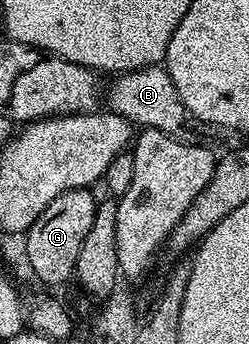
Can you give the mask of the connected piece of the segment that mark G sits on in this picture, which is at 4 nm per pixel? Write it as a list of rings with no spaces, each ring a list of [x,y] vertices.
[[[90,188],[70,189],[57,195],[57,199],[53,199],[53,203],[49,203],[49,207],[45,207],[41,215],[37,215],[25,234],[25,260],[33,267],[36,281],[52,287],[51,285],[59,285],[62,281],[72,280],[81,245],[92,230],[95,206]]]

